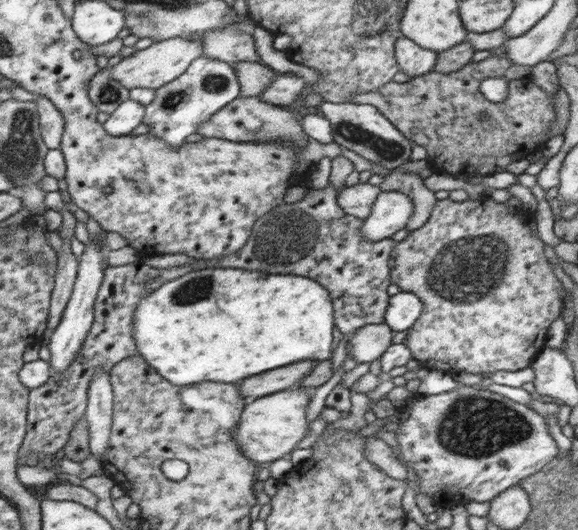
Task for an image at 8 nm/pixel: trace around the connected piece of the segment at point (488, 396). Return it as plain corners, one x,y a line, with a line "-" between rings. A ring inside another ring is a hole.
460,385
448,392
420,395
414,398
409,412
416,412
416,424
410,430
396,429
398,458
408,470
418,477
418,490
436,500
442,508
451,509
467,502
490,501
500,492
516,486
533,472
539,471
554,459
556,443
547,432
543,418
526,405
514,402
500,394
488,390
478,390
470,385

